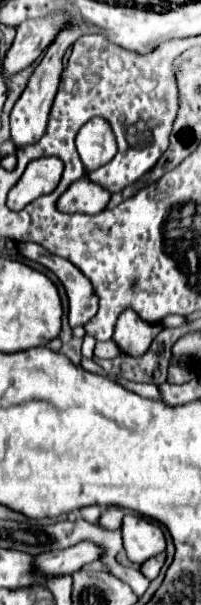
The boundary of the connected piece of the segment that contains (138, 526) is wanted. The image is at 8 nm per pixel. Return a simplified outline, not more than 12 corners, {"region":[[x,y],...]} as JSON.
{"region":[[125,514],[123,548],[131,562],[143,564],[165,550],[161,524]]}

